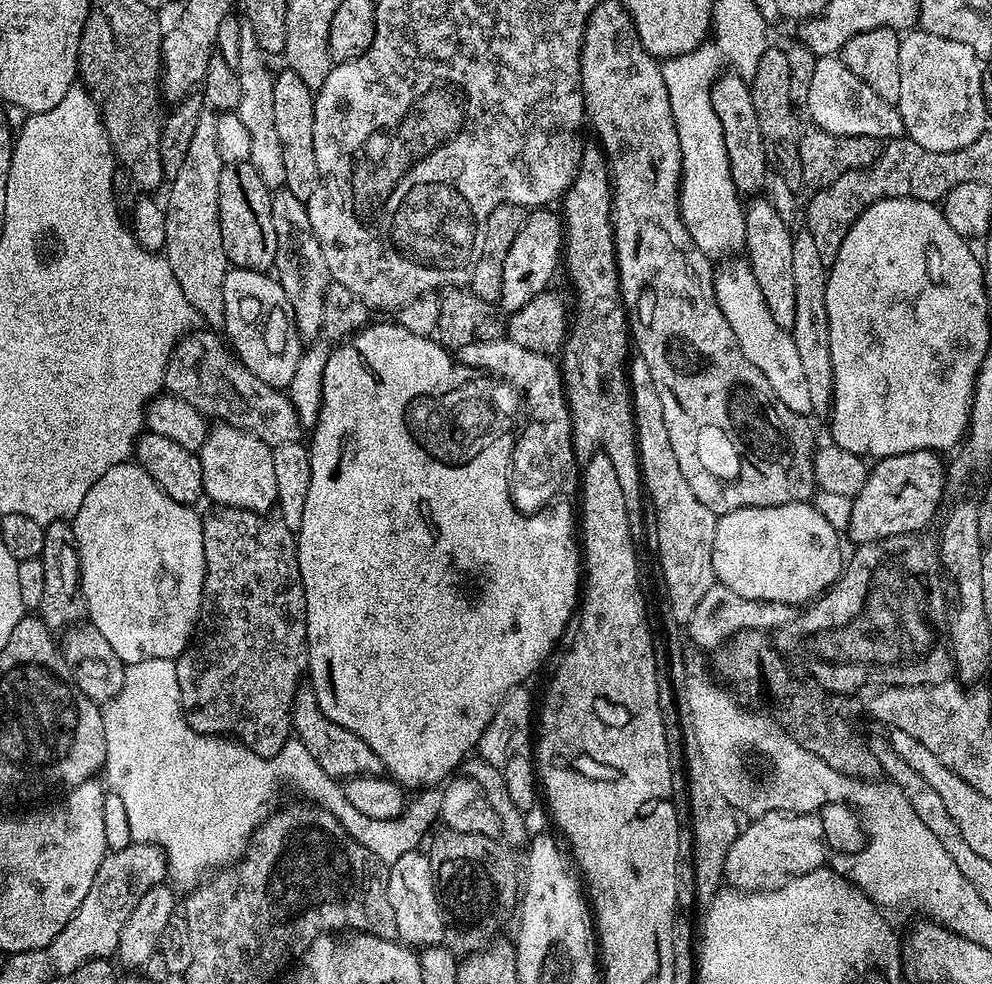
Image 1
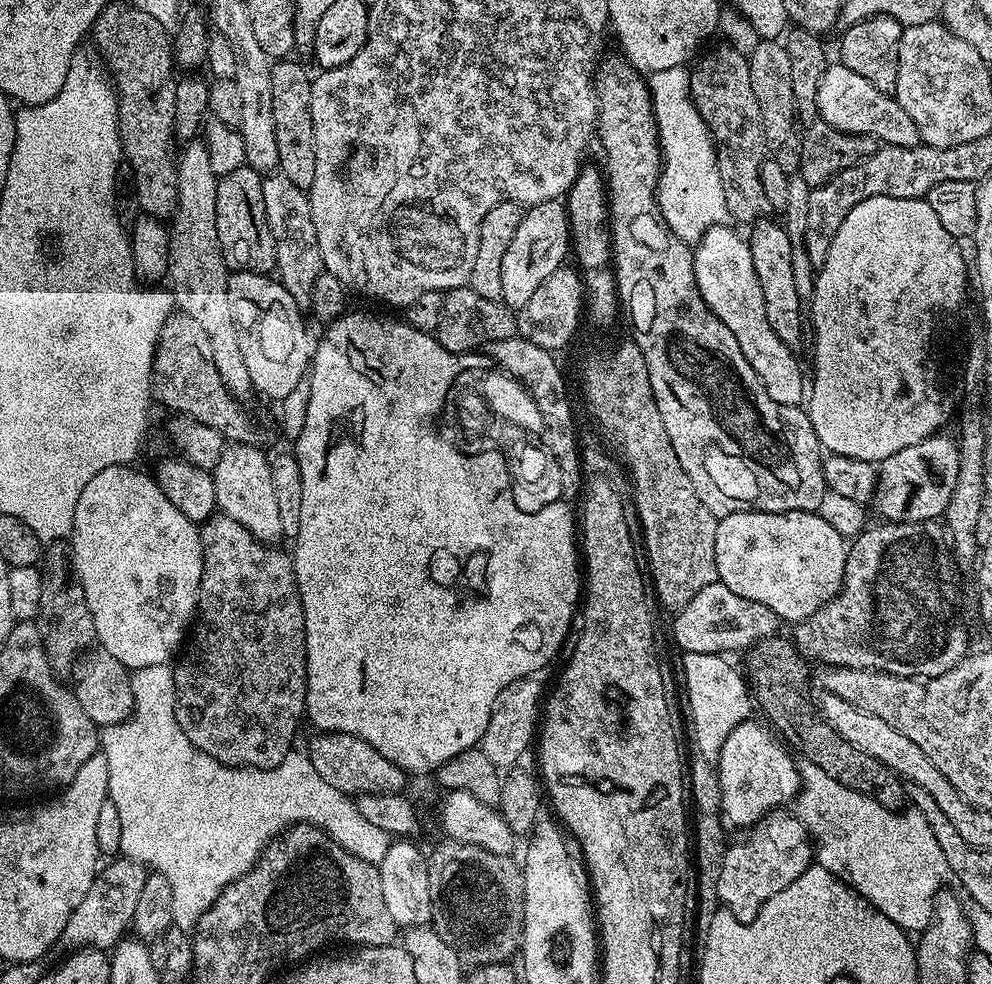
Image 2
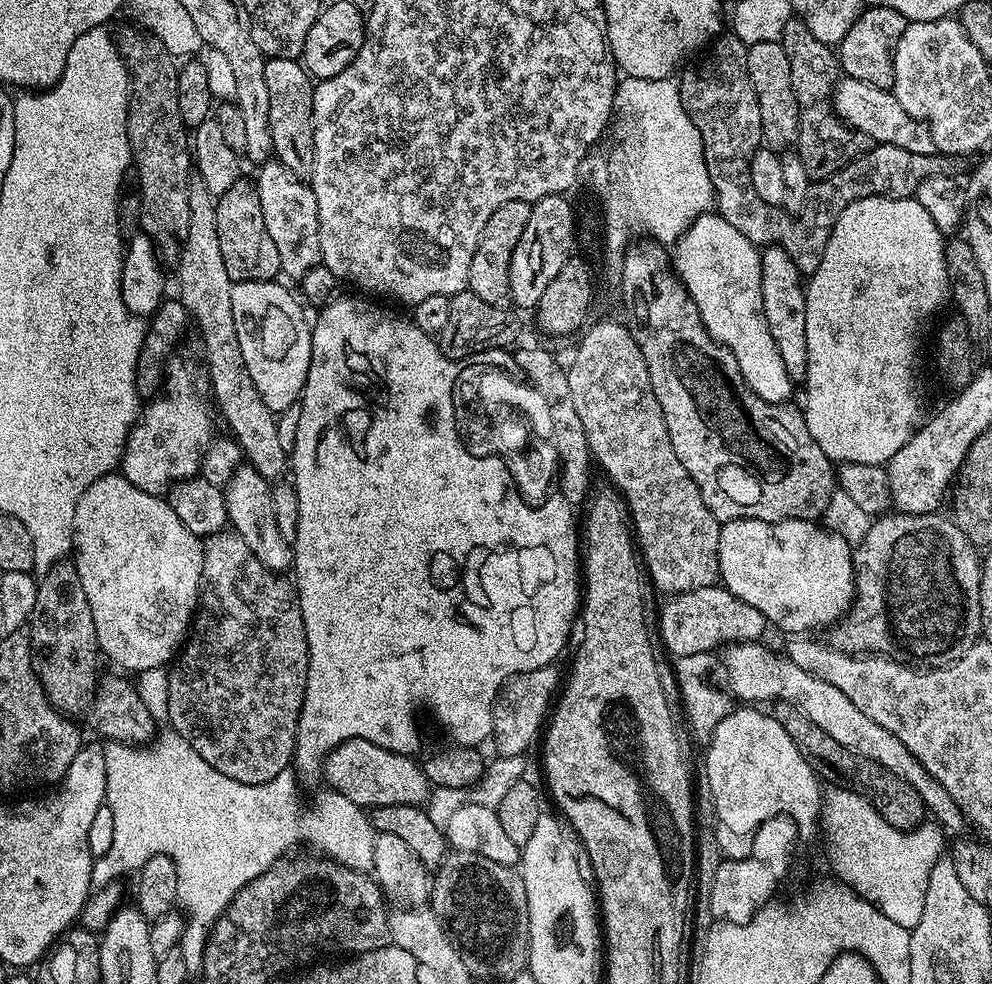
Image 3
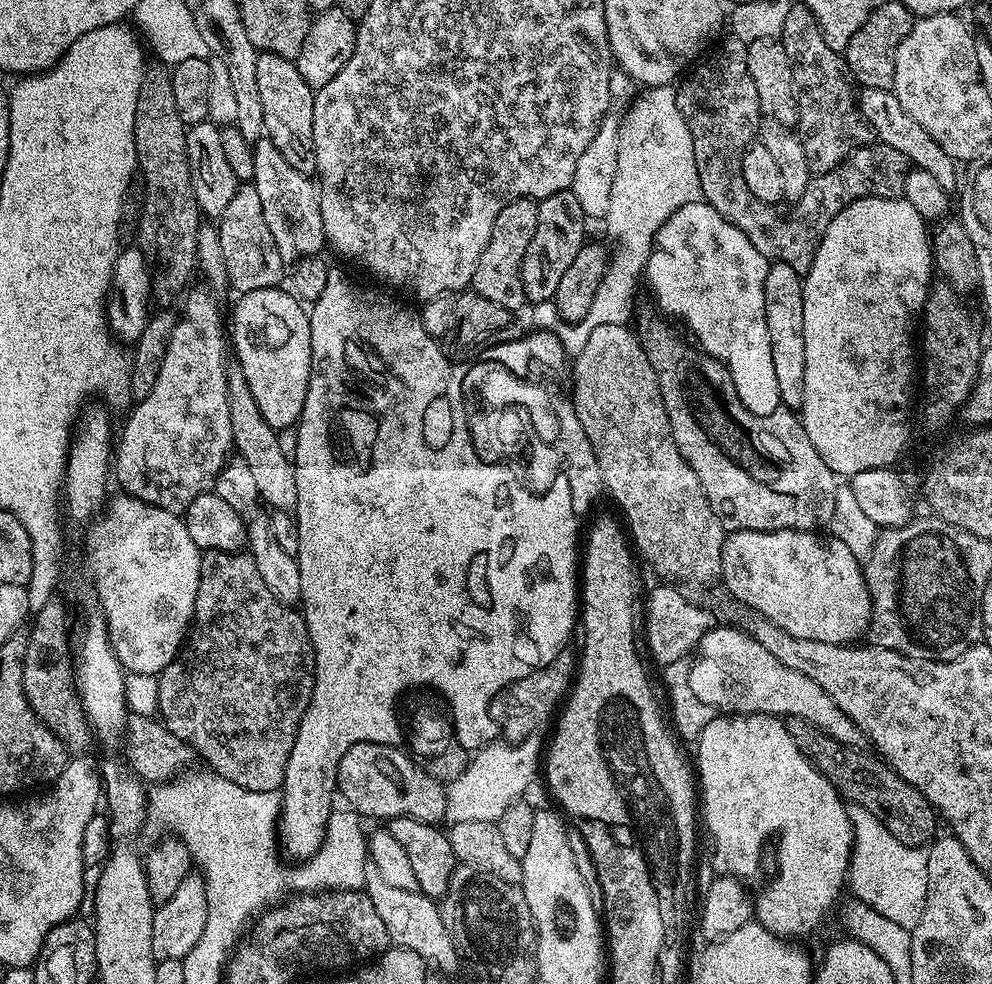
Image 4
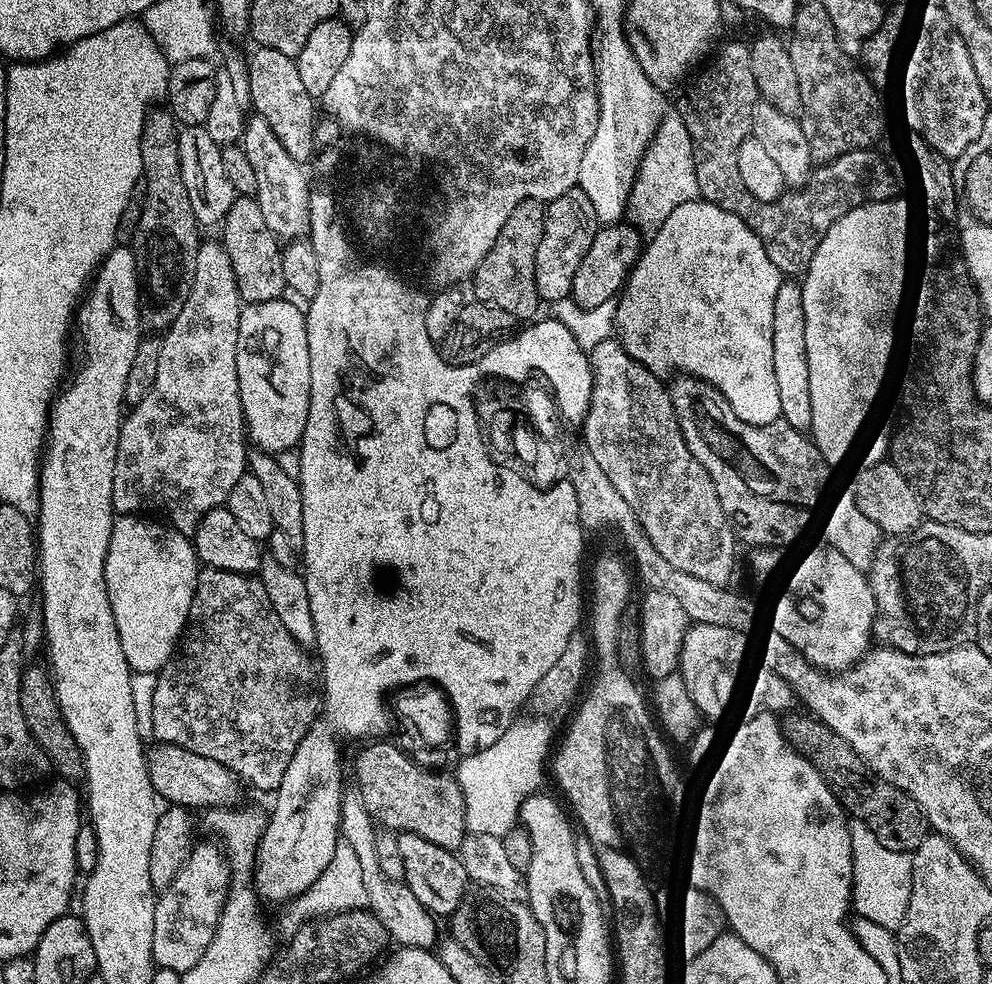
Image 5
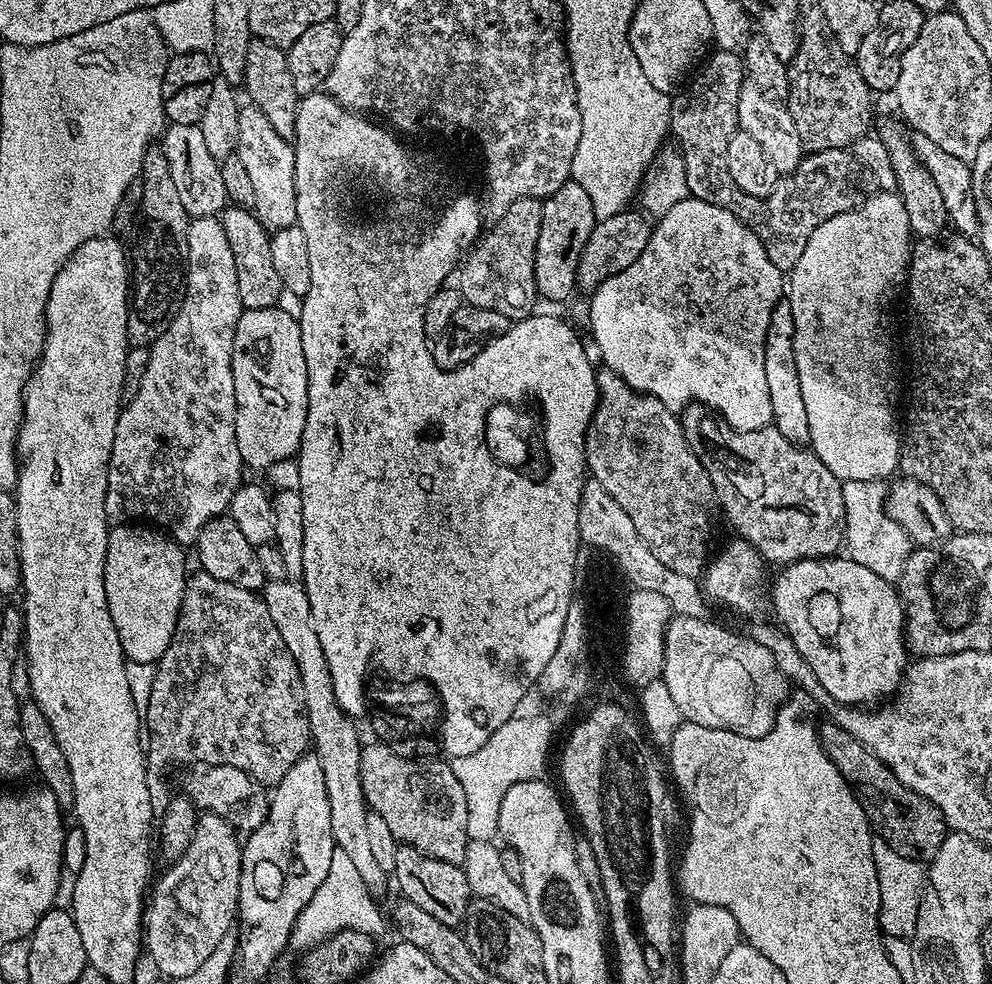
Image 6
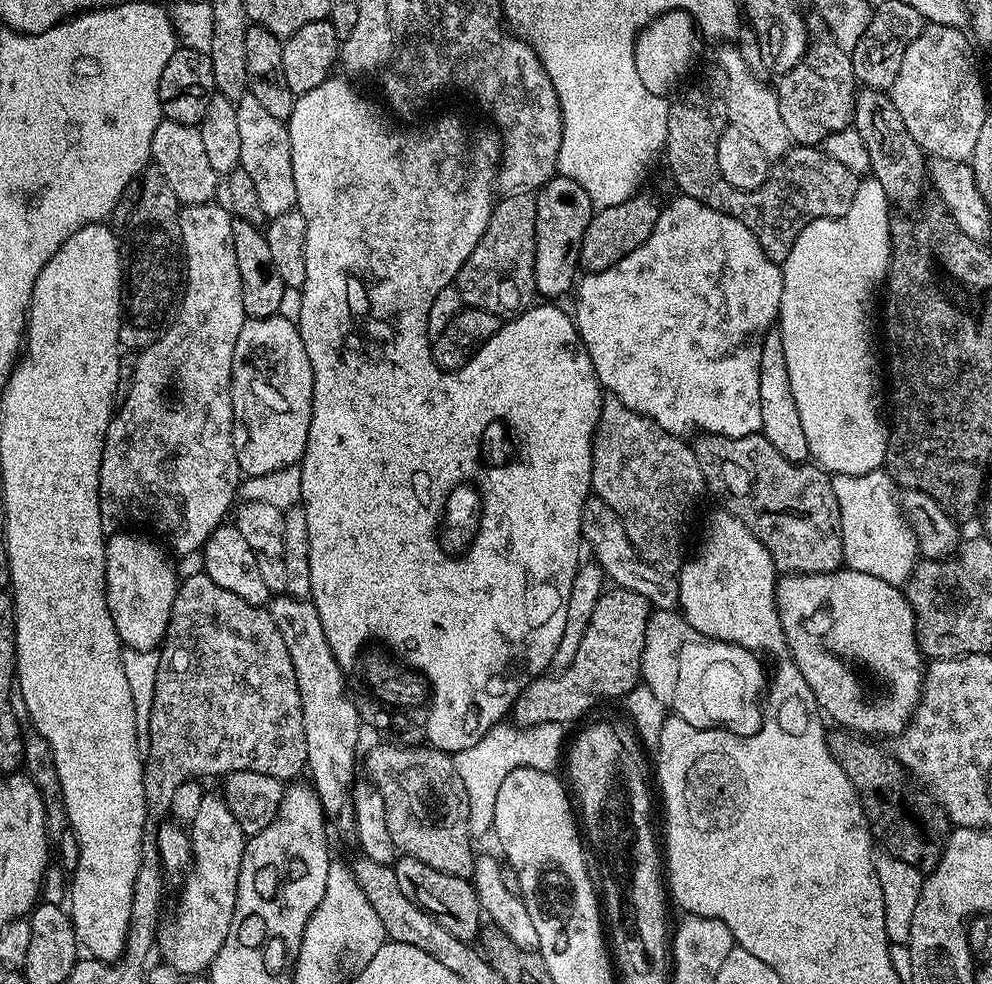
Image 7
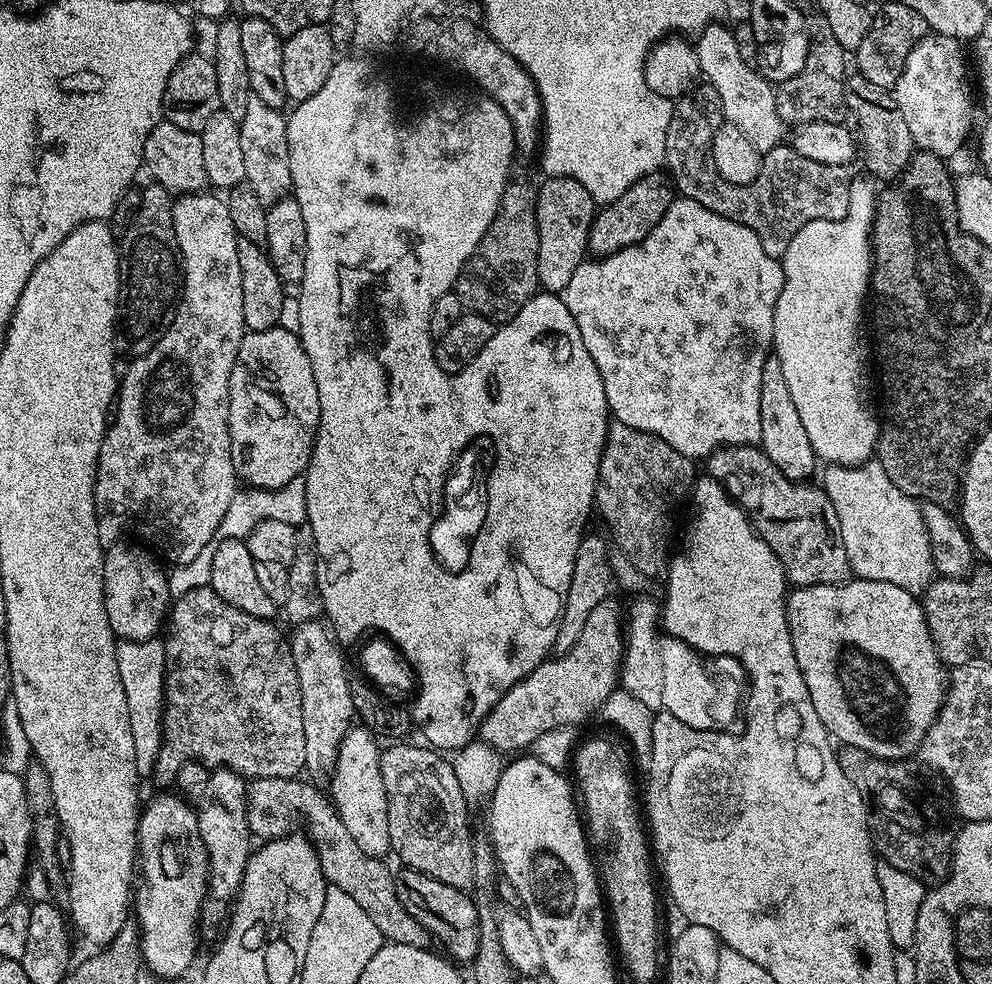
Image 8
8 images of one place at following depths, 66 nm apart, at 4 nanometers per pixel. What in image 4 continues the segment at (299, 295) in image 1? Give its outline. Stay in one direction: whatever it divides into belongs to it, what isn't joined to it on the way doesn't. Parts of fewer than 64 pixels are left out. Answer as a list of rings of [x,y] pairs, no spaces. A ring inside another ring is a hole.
[[[266,138],[252,144],[254,156],[254,178],[251,183],[258,190],[258,199],[262,202],[262,214],[266,214],[266,226],[270,226],[270,234],[274,238],[276,248],[285,262],[299,262],[305,258],[316,258],[324,250],[326,241],[322,226],[322,210],[318,188],[312,184],[305,173],[294,170],[282,154]]]

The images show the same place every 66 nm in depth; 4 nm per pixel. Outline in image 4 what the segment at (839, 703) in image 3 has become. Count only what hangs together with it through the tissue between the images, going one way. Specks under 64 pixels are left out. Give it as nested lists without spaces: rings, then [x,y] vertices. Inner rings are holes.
[[[712,627],[696,645],[695,656],[696,661],[691,661],[688,669],[690,690],[694,690],[697,698],[714,710],[724,714],[767,714],[805,720],[846,748],[865,747],[864,731],[836,705],[826,690],[822,690],[822,686],[818,686],[818,682],[778,662],[762,642],[739,627]]]

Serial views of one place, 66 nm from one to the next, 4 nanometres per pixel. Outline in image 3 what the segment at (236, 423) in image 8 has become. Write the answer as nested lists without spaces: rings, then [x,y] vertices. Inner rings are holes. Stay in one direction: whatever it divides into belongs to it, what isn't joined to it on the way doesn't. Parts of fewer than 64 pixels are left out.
[[[237,280],[232,286],[232,305],[234,306],[234,326],[238,330],[238,346],[242,346],[242,359],[246,362],[246,370],[250,370],[250,378],[254,378],[254,386],[258,386],[258,394],[262,394],[262,402],[273,414],[281,414],[288,407],[299,401],[306,382],[306,374],[310,370],[310,358],[312,357],[312,330],[310,320],[304,317],[304,312],[300,309],[301,301],[291,296],[286,289],[276,280]]]

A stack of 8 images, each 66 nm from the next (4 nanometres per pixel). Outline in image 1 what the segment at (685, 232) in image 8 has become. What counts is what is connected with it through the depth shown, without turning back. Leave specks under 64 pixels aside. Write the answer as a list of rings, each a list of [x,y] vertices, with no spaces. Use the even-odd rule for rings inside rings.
[[[728,258],[724,262],[725,264],[721,268],[719,265],[718,271],[715,273],[716,297],[718,306],[722,306],[722,314],[726,318],[726,322],[730,322],[730,326],[738,338],[738,346],[742,350],[742,354],[746,354],[746,358],[750,358],[750,362],[754,362],[754,366],[758,366],[758,370],[762,370],[766,382],[770,382],[770,386],[774,386],[774,394],[778,394],[778,398],[782,398],[782,402],[786,402],[786,406],[790,406],[790,410],[794,410],[800,416],[808,416],[812,412],[810,385],[806,383],[802,361],[798,358],[798,346],[794,346],[791,331],[778,326],[778,322],[774,322],[766,302],[762,302],[762,290],[758,290],[758,282],[754,282],[752,267],[748,265],[747,259]]]

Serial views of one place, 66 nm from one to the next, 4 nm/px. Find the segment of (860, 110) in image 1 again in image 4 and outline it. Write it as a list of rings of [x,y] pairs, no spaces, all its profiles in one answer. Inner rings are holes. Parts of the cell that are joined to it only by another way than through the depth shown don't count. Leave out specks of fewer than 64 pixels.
[[[860,88],[858,103],[862,118],[872,127],[873,137],[879,143],[898,150],[898,154],[907,158],[909,165],[929,173],[944,189],[952,190],[955,184],[957,187],[957,161],[952,160],[950,154],[946,154],[946,150],[942,150],[942,146],[938,146],[938,142],[934,142],[934,138],[930,138],[930,134],[926,134],[926,130],[922,130],[914,118],[910,118],[910,114],[906,114],[906,110],[902,110],[902,102],[898,102],[895,91]]]

